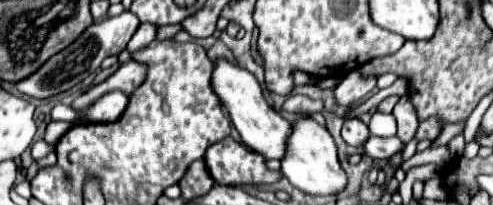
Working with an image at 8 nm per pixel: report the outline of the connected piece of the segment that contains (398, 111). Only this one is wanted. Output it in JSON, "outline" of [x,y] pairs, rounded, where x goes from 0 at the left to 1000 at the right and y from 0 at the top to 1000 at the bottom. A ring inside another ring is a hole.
{"outline":[[[824,463],[803,502],[795,561],[807,590],[807,649],[803,659],[811,668],[811,688],[819,688],[819,717],[824,717],[836,688],[836,668],[840,668],[840,649],[848,629],[844,532],[836,522],[836,502],[832,502],[832,483]]]}

